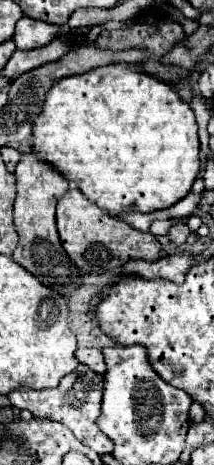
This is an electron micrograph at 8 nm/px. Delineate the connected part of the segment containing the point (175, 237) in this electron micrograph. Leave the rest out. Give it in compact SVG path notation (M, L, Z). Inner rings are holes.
M178 220L178 222L170 228L170 232L168 232L170 240L172 240L176 246L184 244L184 242L186 242L186 238L188 238L190 234L192 234L192 230L186 226L186 222L184 222L184 220Z

